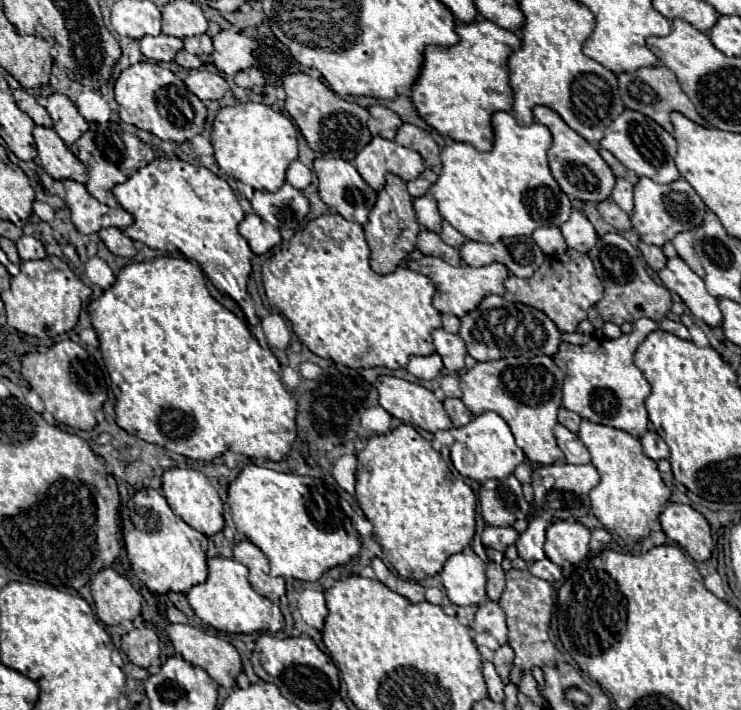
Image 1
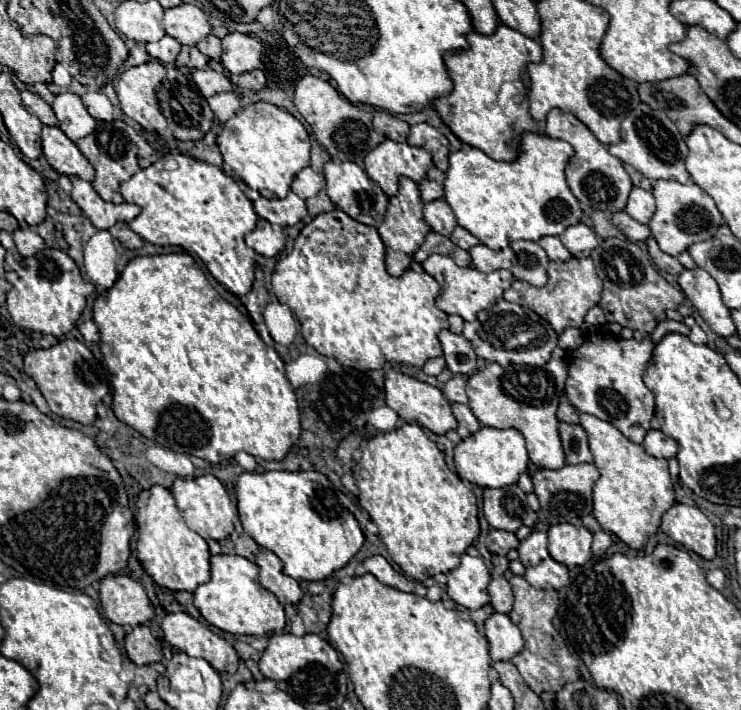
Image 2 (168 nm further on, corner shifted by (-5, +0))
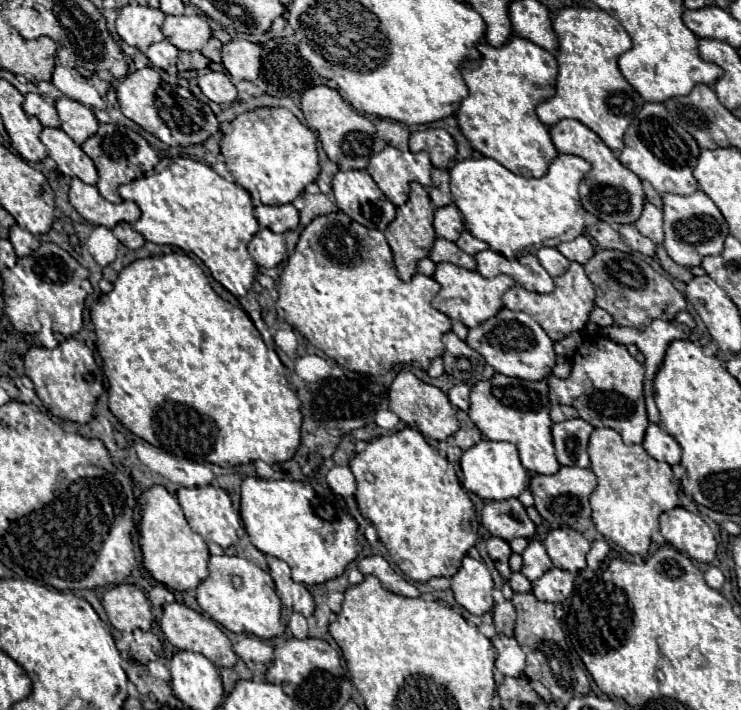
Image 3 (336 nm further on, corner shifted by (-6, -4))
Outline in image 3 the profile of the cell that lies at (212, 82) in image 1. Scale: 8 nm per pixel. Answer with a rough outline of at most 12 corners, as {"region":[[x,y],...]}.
{"region":[[204,72],[198,86],[216,104],[232,104],[236,86],[224,72]]}

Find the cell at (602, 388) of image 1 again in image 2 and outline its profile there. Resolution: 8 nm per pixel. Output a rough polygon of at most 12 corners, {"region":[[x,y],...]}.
{"region":[[589,334],[569,352],[567,400],[641,444],[655,394],[651,336]]}

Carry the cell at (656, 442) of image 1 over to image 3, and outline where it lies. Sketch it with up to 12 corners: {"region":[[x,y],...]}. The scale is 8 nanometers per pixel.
{"region":[[658,424],[648,426],[642,446],[670,466],[680,462],[680,444]]}

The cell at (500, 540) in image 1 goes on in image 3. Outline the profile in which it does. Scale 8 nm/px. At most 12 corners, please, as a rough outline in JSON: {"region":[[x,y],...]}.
{"region":[[490,538],[488,556],[498,562],[508,562],[512,554],[508,542]]}

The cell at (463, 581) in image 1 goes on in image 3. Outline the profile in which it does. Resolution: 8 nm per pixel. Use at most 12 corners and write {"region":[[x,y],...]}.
{"region":[[464,556],[452,576],[456,602],[482,616],[494,606],[484,562]]}

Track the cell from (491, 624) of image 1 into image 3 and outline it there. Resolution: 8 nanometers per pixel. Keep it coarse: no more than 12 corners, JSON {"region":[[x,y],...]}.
{"region":[[494,636],[496,670],[520,678],[526,656],[516,638]]}

